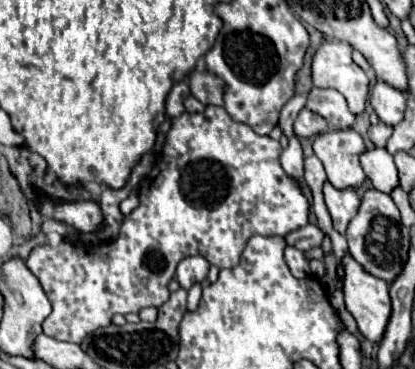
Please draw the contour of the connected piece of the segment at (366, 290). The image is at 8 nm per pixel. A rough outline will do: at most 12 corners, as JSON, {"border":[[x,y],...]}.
{"border":[[351,254],[341,260],[345,306],[379,342],[391,314],[387,282]]}

